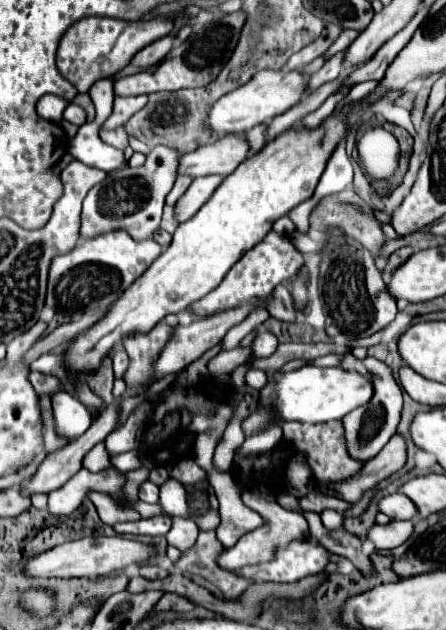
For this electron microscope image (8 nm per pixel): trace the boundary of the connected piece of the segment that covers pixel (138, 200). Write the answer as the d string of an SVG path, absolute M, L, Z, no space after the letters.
M163 145L153 147L143 167L121 167L111 171L105 181L97 183L83 201L81 237L95 237L105 231L123 229L135 241L145 241L155 235L161 223L165 197L175 183L175 171L179 165L179 153Z

